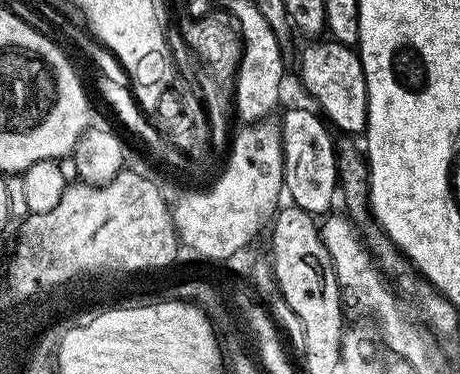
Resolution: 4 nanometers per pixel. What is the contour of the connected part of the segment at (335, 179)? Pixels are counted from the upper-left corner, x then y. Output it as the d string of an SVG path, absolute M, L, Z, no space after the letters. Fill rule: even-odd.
M294 107L280 119L284 153L284 191L288 199L290 195L289 202L293 206L304 209L315 217L322 217L333 208L330 206L333 205L334 199L336 203L336 194L340 189L339 152L334 151L331 128L313 110L311 111Z

